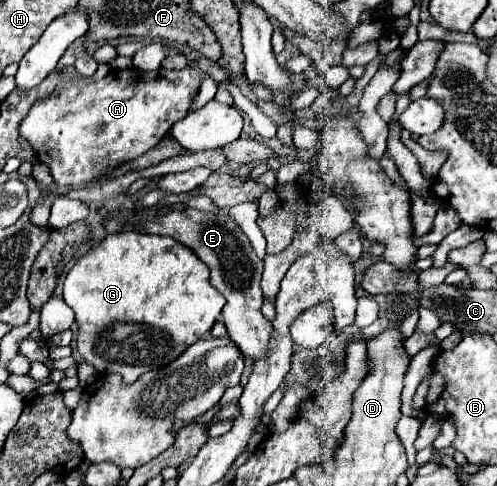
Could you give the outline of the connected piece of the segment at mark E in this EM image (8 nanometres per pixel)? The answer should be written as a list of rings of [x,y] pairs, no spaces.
[[[186,208],[182,212],[172,210],[162,216],[152,216],[140,222],[140,226],[148,234],[158,236],[172,236],[176,242],[194,250],[194,254],[210,268],[210,282],[212,286],[226,298],[226,306],[222,308],[222,318],[228,328],[228,336],[244,356],[252,360],[262,358],[268,350],[268,340],[272,334],[272,324],[262,316],[260,306],[264,302],[260,280],[264,262],[252,250],[246,234],[232,222],[228,216],[214,214],[214,212],[200,212],[194,208]]]

